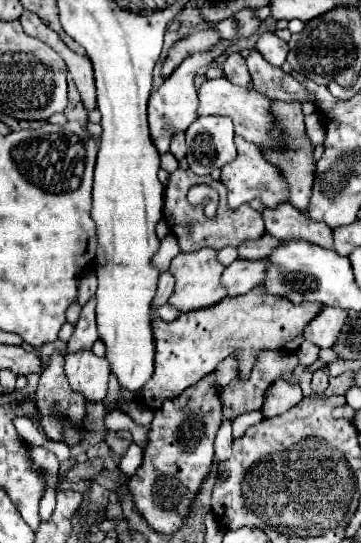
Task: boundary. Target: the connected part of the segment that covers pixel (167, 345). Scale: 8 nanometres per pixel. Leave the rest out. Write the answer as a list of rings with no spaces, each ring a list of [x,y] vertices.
[[[252,289],[246,295],[224,297],[222,301],[206,307],[180,313],[172,323],[154,317],[152,333],[156,345],[154,375],[146,387],[138,391],[120,389],[118,403],[146,401],[148,409],[158,409],[162,401],[178,397],[186,387],[198,383],[204,375],[212,373],[220,361],[224,361],[234,349],[240,349],[240,377],[246,379],[256,355],[262,349],[276,349],[284,353],[294,353],[302,343],[302,327],[320,311],[320,303],[300,303],[294,305],[288,299],[278,299],[266,295],[262,289]]]

